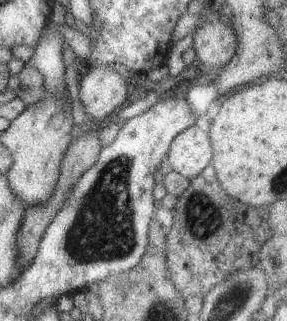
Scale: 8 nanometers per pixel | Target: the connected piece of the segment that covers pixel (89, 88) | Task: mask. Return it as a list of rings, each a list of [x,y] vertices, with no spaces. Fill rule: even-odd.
[[[110,65],[90,66],[90,70],[85,76],[79,79],[78,98],[82,105],[84,114],[88,120],[94,122],[102,122],[106,116],[110,116],[112,112],[118,109],[118,106],[126,100],[131,92],[131,87],[123,76],[118,75],[112,70]]]

